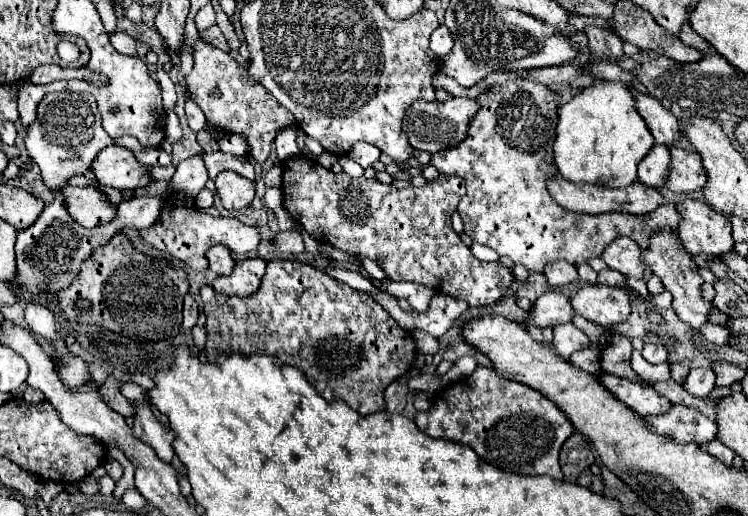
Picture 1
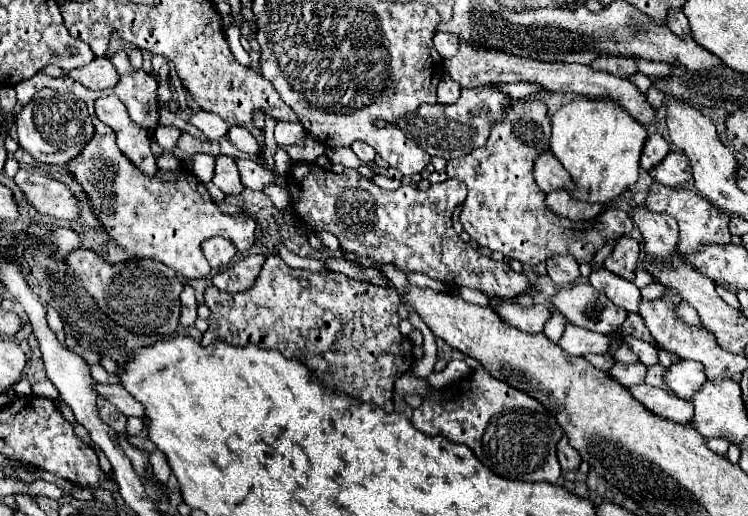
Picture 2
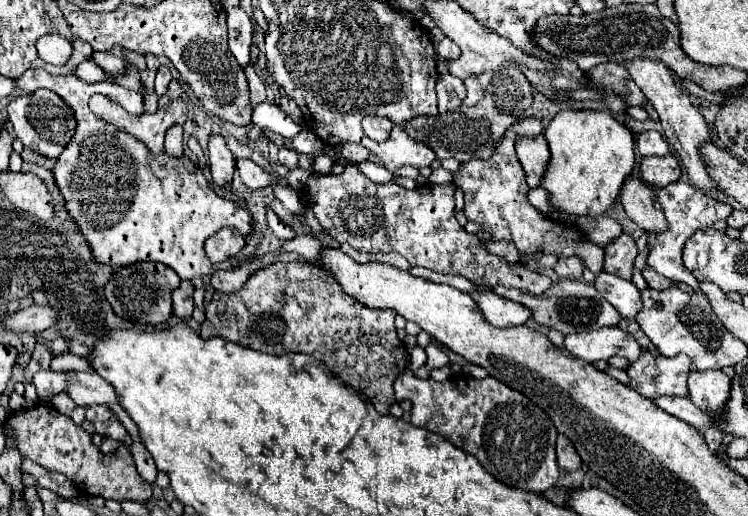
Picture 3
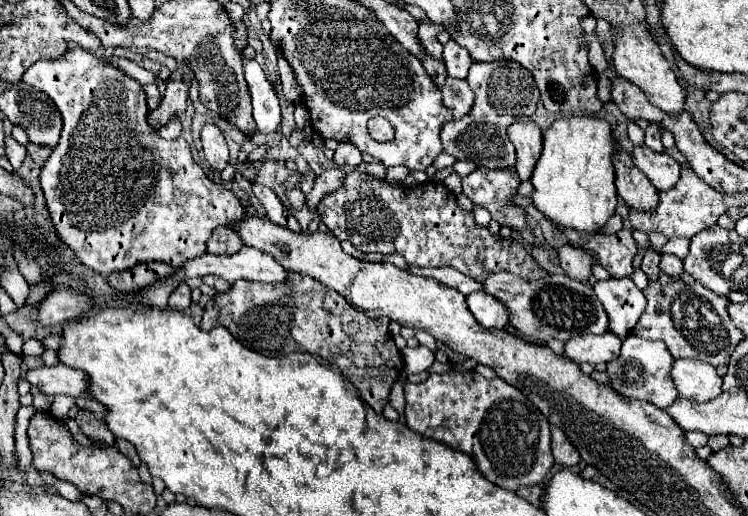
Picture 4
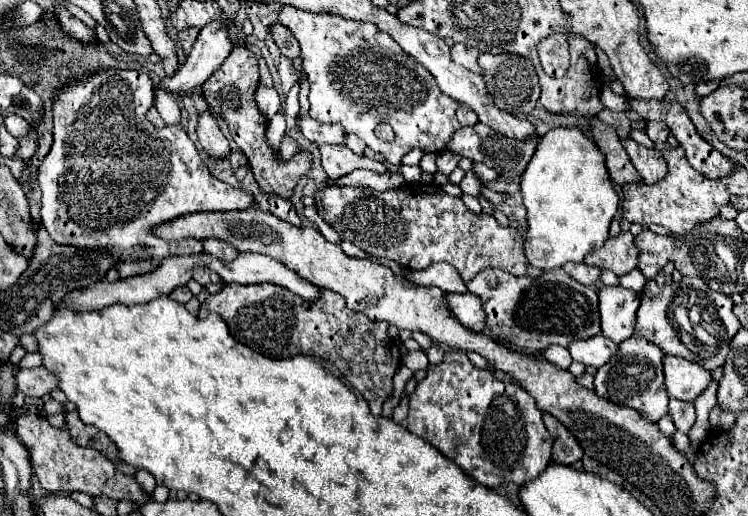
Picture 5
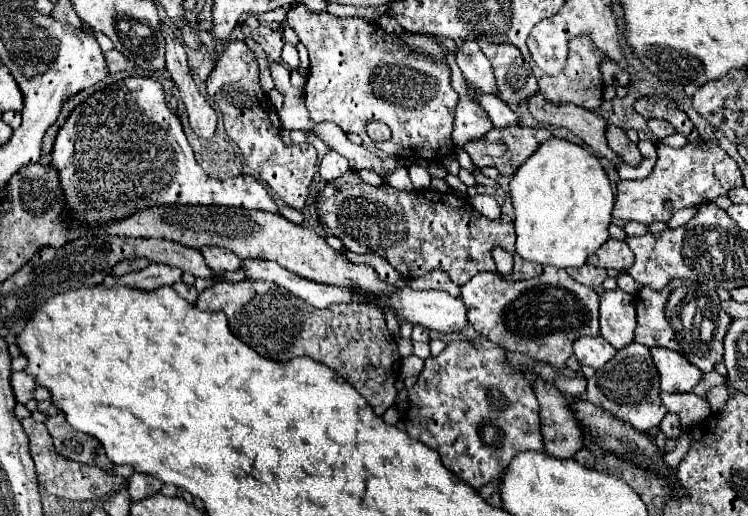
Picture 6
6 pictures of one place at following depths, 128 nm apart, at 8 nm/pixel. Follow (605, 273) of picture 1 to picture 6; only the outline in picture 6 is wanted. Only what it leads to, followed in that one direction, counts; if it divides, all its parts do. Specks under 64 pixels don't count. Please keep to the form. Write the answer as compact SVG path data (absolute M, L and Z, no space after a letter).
M614 288L600 296L600 334L616 348L624 348L634 340L636 328L634 296Z

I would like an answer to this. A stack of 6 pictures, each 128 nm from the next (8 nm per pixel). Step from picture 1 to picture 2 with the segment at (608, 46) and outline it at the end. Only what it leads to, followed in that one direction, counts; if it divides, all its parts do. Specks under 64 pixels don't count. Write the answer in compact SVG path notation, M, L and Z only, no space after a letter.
M598 56L592 62L592 66L596 70L604 70L604 72L610 72L610 74L622 76L622 78L626 78L638 70L634 58L630 58L630 56Z

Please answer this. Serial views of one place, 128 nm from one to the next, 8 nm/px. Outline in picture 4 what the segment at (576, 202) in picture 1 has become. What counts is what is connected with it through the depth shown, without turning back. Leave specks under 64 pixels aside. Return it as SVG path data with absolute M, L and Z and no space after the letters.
M514 122L508 128L508 138L516 148L516 172L520 180L530 180L542 152L542 130L534 122Z

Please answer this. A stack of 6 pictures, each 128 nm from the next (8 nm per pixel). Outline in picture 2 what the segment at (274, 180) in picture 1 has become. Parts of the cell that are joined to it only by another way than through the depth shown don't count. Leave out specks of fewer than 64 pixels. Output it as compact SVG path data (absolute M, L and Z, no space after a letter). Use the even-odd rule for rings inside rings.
M218 156L216 158L216 172L212 182L226 194L226 196L238 196L246 186L240 180L238 168L234 164L234 158L230 156ZM270 185L263 191L271 199L274 206L279 210L284 211L290 207L290 192L287 187Z

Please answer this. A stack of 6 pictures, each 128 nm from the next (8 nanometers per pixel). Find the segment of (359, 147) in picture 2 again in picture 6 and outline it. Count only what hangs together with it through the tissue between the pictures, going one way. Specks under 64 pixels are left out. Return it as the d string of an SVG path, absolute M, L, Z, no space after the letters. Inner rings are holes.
M330 150L322 162L320 162L320 176L328 182L344 176L344 172L350 172L350 166L348 166L348 160L344 160L344 156L340 156L338 152ZM394 168L392 172L386 174L384 182L390 184L390 186L396 186L396 188L402 188L402 190L414 190L414 186L412 186L412 182L408 178L408 170L406 168Z

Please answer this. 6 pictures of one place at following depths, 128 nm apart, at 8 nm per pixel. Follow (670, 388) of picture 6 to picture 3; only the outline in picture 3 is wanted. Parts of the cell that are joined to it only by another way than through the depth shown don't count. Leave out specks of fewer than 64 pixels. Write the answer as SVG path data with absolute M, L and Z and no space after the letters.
M692 370L688 376L690 400L716 424L720 424L724 418L730 388L732 388L730 378L720 370L706 370L706 372Z

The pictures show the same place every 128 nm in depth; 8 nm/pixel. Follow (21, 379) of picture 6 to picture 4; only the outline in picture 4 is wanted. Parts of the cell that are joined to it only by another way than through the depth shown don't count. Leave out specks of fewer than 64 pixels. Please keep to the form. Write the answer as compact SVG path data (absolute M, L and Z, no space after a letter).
M64 364L28 370L26 380L48 396L66 394L72 398L88 398L84 396L84 388L88 388L88 380L84 380L84 372L68 368Z

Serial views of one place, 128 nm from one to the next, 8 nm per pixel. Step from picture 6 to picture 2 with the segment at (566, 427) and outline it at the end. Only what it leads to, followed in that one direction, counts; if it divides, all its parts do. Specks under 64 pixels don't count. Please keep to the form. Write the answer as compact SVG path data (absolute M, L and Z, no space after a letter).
M566 436L558 442L558 460L560 460L562 470L578 470L580 468L580 462L582 462L580 454L570 446Z

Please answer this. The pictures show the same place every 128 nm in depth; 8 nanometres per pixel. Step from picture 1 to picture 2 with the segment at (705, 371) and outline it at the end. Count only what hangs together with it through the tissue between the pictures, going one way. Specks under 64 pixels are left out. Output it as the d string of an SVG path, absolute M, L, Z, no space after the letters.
M680 360L678 364L674 364L664 372L664 378L670 390L682 400L692 400L692 396L700 392L700 388L706 382L704 366L692 360Z

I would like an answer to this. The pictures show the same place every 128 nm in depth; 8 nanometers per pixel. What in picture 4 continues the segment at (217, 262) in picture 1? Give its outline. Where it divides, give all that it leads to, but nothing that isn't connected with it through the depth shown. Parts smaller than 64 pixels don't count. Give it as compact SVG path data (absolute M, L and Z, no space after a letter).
M218 226L214 228L210 240L208 240L208 252L210 254L236 254L242 248L242 240L238 236L238 232L234 232L234 228L230 226Z

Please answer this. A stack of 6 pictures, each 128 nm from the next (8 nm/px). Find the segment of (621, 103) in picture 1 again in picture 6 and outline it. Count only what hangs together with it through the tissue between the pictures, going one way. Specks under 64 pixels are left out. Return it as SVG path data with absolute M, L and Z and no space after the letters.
M550 138L516 170L510 182L516 212L516 252L530 262L558 268L582 266L608 240L614 194L600 160L580 144Z

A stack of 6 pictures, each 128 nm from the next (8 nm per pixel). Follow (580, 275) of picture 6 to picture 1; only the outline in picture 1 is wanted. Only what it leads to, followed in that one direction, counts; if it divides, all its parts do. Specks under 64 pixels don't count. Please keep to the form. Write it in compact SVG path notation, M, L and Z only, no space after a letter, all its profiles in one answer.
M560 260L560 262L552 262L544 268L544 276L548 280L550 286L564 286L570 284L574 280L578 280L578 272L572 264Z

